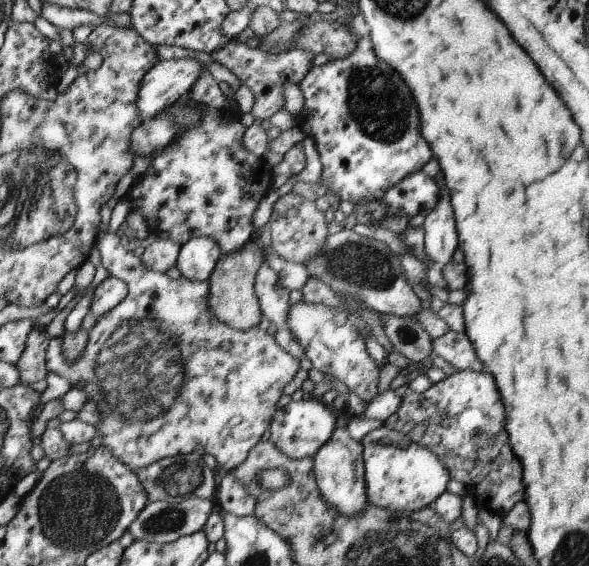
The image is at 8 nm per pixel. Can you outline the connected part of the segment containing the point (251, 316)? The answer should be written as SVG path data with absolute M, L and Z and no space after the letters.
M258 239L246 242L241 248L219 257L206 281L208 307L218 321L235 330L247 330L255 325L264 325L253 290L257 269L264 262L265 252Z

